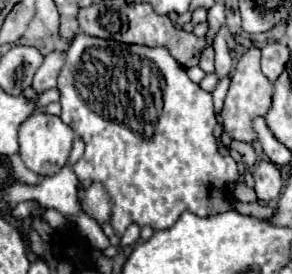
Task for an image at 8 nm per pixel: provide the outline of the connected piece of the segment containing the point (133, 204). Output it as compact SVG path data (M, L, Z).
M80 32L68 48L66 64L58 76L58 90L62 122L86 144L82 158L72 168L82 184L94 180L104 184L114 204L110 224L116 236L122 236L130 224L166 230L174 226L184 210L194 212L196 216L234 210L228 184L238 182L240 174L232 156L224 156L218 150L212 94L194 84L166 48L118 44L114 40L102 40Z

